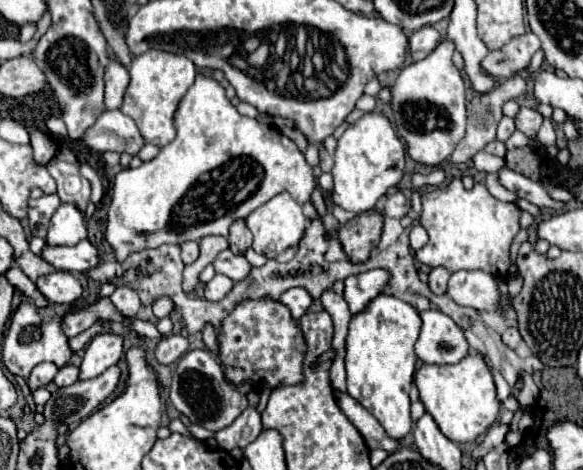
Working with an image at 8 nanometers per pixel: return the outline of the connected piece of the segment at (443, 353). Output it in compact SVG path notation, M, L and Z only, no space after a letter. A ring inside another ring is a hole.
M441 310L421 312L423 328L415 344L415 354L425 364L457 364L469 354L463 328Z

